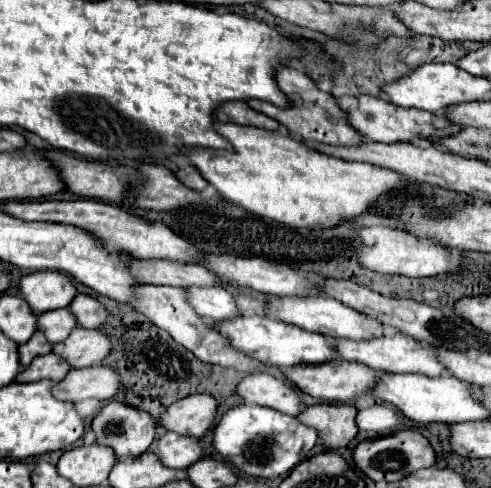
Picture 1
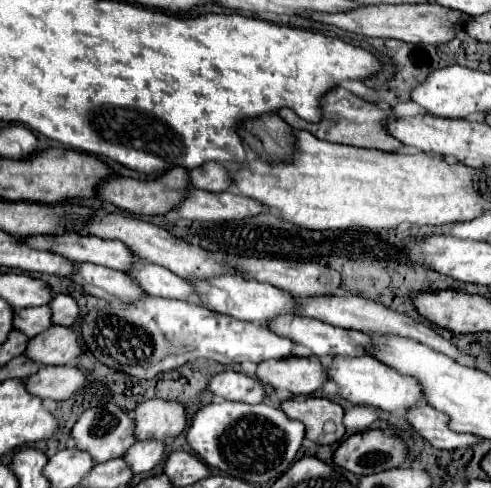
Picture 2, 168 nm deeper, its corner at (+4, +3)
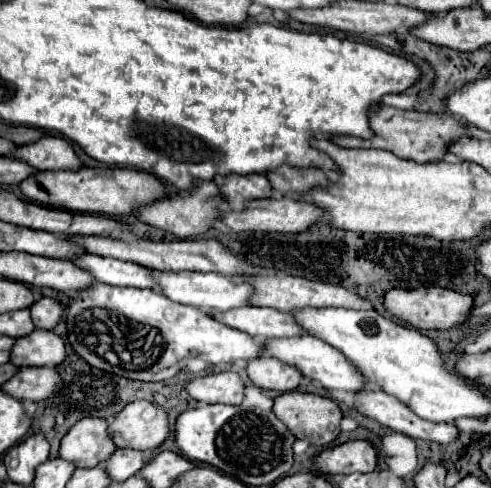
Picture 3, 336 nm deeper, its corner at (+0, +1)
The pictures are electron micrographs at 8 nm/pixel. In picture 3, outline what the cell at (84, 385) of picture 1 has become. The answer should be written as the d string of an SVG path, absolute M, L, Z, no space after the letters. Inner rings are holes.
M26 367L20 369L8 383L4 383L6 393L16 399L30 399L30 401L46 401L56 393L60 387L60 375L52 367Z

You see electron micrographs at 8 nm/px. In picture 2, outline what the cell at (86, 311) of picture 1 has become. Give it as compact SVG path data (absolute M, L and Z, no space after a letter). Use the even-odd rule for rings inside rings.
M54 295L48 303L50 311L52 311L52 323L54 325L64 325L70 327L74 323L74 319L80 315L80 307L78 303L70 297L70 295Z

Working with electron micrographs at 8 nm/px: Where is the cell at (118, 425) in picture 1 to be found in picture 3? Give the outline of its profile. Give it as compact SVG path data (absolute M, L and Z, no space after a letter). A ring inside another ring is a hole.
M88 417L88 419L80 419L62 439L60 445L60 457L66 461L76 463L76 467L96 467L104 461L110 459L112 451L116 451L116 445L112 443L112 435L108 431L108 421L100 419L100 417Z

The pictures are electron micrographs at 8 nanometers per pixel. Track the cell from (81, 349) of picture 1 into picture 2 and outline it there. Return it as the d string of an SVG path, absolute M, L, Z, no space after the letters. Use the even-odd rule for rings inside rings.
M52 325L28 341L24 357L42 365L68 365L80 355L78 335L70 327Z

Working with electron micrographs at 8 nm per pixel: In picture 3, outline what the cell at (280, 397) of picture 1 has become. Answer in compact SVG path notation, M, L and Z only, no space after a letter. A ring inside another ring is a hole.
M216 373L196 377L188 385L188 393L202 403L240 405L244 401L244 381L238 373Z

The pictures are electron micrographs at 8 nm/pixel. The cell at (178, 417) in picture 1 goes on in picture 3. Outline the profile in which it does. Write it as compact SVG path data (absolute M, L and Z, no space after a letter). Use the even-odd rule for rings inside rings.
M134 401L116 415L110 433L118 447L156 449L170 435L168 411L150 401Z

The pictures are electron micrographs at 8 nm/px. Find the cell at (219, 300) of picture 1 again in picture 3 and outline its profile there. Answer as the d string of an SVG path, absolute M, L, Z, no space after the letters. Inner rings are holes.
M82 255L80 259L76 259L76 265L90 271L100 283L106 285L158 291L154 271L132 261L120 261L112 257L100 257L100 255Z

